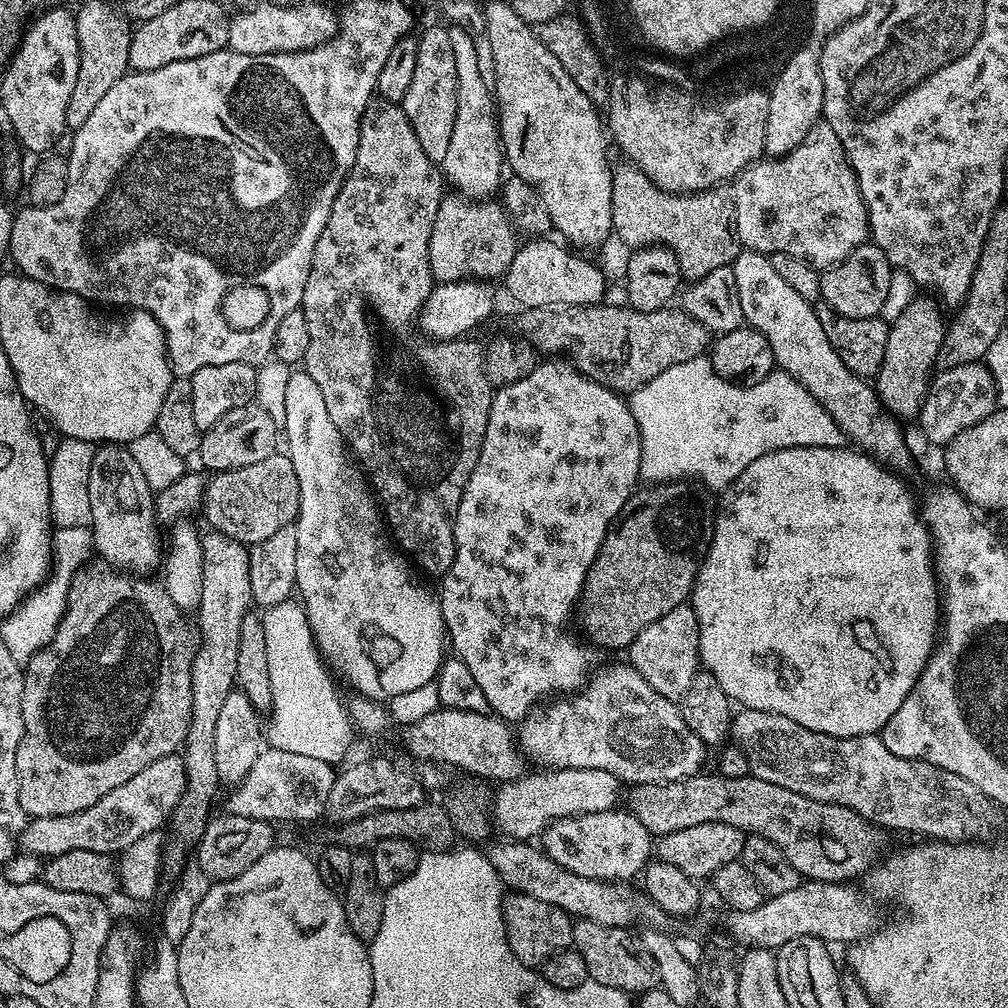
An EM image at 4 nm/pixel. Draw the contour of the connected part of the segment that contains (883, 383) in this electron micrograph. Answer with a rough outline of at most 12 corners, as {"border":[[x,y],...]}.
{"border":[[915,298],[888,329],[874,376],[885,413],[915,421],[946,322]]}

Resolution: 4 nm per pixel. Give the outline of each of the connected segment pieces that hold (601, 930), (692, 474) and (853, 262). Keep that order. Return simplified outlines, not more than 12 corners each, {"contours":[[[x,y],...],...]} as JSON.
{"contours":[[[573,923],[588,979],[629,994],[659,985],[628,928]],[[704,356],[630,393],[640,472],[728,490],[783,448],[842,448],[785,372]],[[877,244],[823,269],[820,300],[876,318],[894,269]]]}

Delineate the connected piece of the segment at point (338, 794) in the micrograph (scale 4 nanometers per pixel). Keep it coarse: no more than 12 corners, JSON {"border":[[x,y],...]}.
{"border":[[382,758],[337,775],[325,817],[348,823],[423,803],[426,790]]}

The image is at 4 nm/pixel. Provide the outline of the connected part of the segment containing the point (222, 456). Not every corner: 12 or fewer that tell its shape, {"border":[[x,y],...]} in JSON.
{"border":[[259,403],[203,429],[199,467],[215,474],[278,452],[278,426]]}

